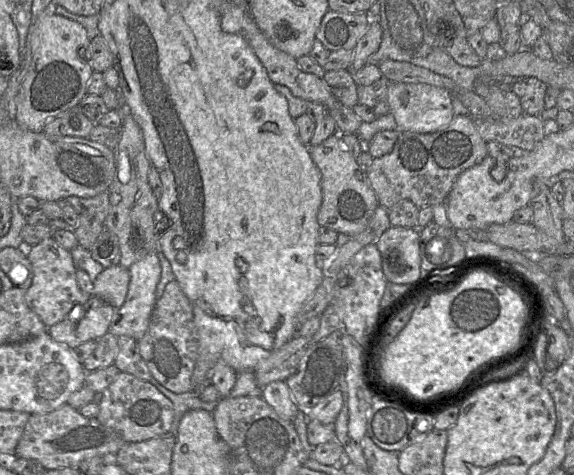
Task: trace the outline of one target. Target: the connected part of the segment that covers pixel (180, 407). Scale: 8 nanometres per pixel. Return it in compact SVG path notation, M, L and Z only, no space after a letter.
M151 377L150 384L154 385L173 404L174 417L169 433L175 437L177 436L180 420L186 412L190 410L206 410L212 413L218 404L216 401L213 404L202 401L199 399L197 391L175 394L155 380L154 377Z

